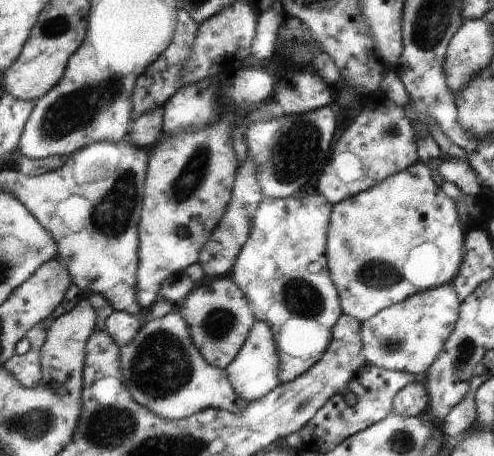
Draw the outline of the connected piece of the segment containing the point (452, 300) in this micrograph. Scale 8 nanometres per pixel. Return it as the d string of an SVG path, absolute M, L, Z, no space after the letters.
M447 283L392 304L362 322L361 337L367 364L424 377L457 326L461 300L452 283Z

